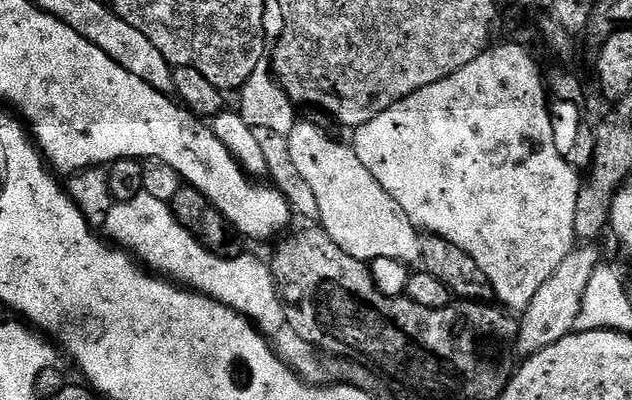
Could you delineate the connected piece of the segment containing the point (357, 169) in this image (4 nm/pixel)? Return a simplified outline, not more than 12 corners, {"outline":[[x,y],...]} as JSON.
{"outline":[[286,139],[344,254],[420,260],[420,230],[350,144]]}

